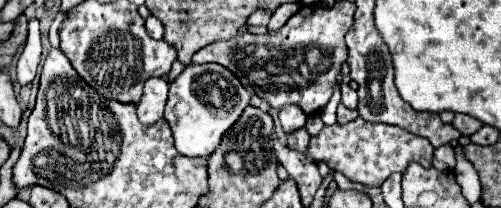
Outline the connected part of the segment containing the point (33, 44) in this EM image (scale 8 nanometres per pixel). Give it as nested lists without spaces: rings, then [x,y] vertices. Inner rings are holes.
[[[29,20],[29,36],[17,64],[17,82],[21,86],[31,84],[37,73],[37,67],[41,60],[42,43],[39,34],[39,20]]]

